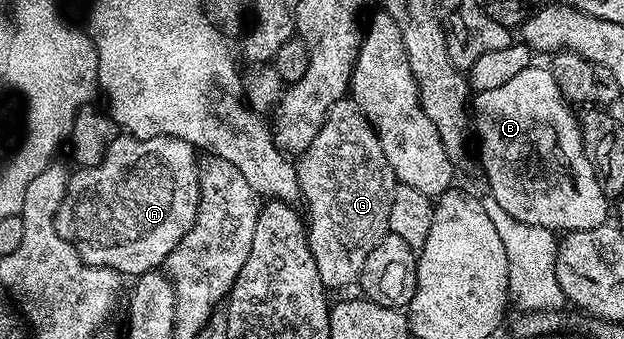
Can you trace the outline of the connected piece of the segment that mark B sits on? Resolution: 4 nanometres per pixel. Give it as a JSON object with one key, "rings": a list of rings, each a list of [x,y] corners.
{"rings":[[[549,68],[525,69],[510,82],[473,98],[472,129],[482,148],[482,163],[490,184],[489,196],[494,197],[512,219],[520,219],[520,223],[566,233],[607,224],[608,198],[596,179],[596,171],[592,171],[592,163],[584,155],[580,121],[575,114],[574,117],[570,114],[570,109]]]}

